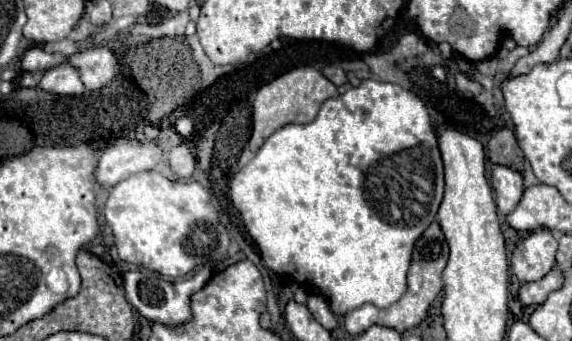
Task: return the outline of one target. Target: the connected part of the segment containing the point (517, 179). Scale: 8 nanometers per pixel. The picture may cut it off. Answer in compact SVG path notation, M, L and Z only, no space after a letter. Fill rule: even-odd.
M495 165L493 167L493 191L497 197L499 213L505 217L509 215L523 195L523 175L511 167Z

